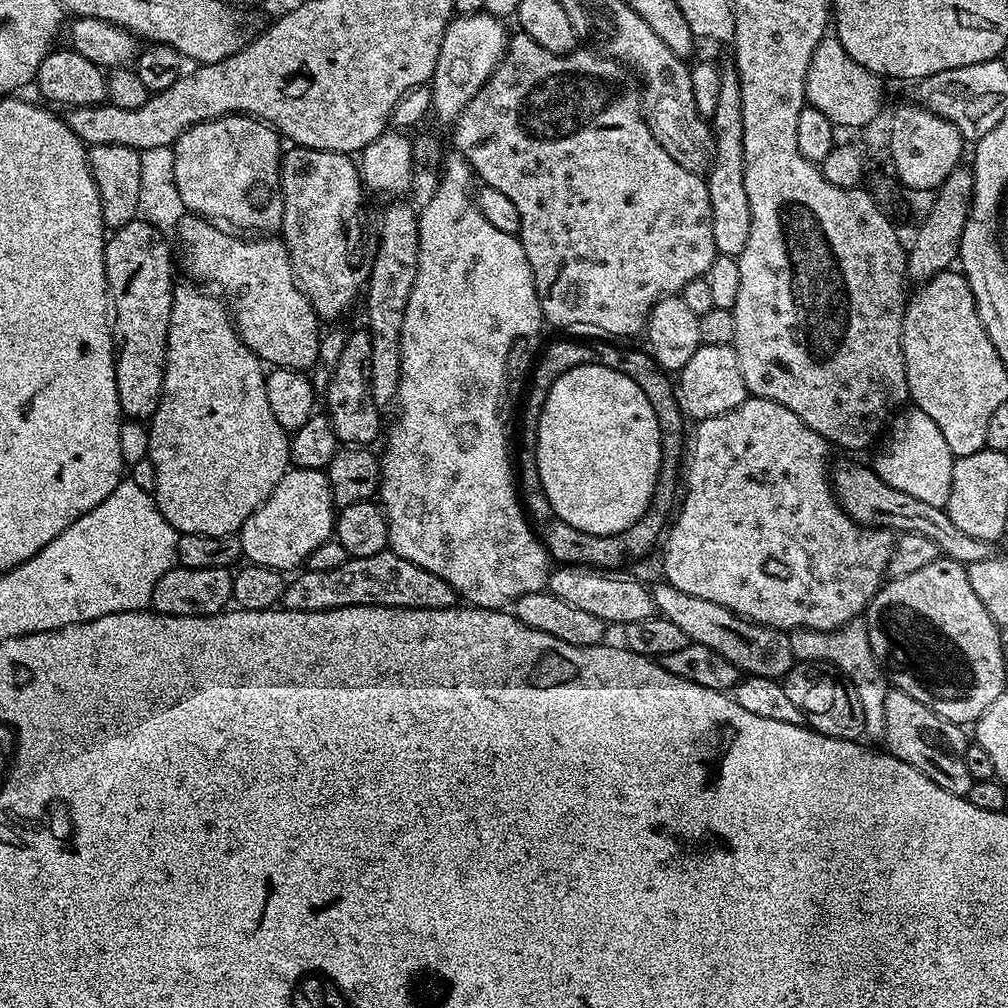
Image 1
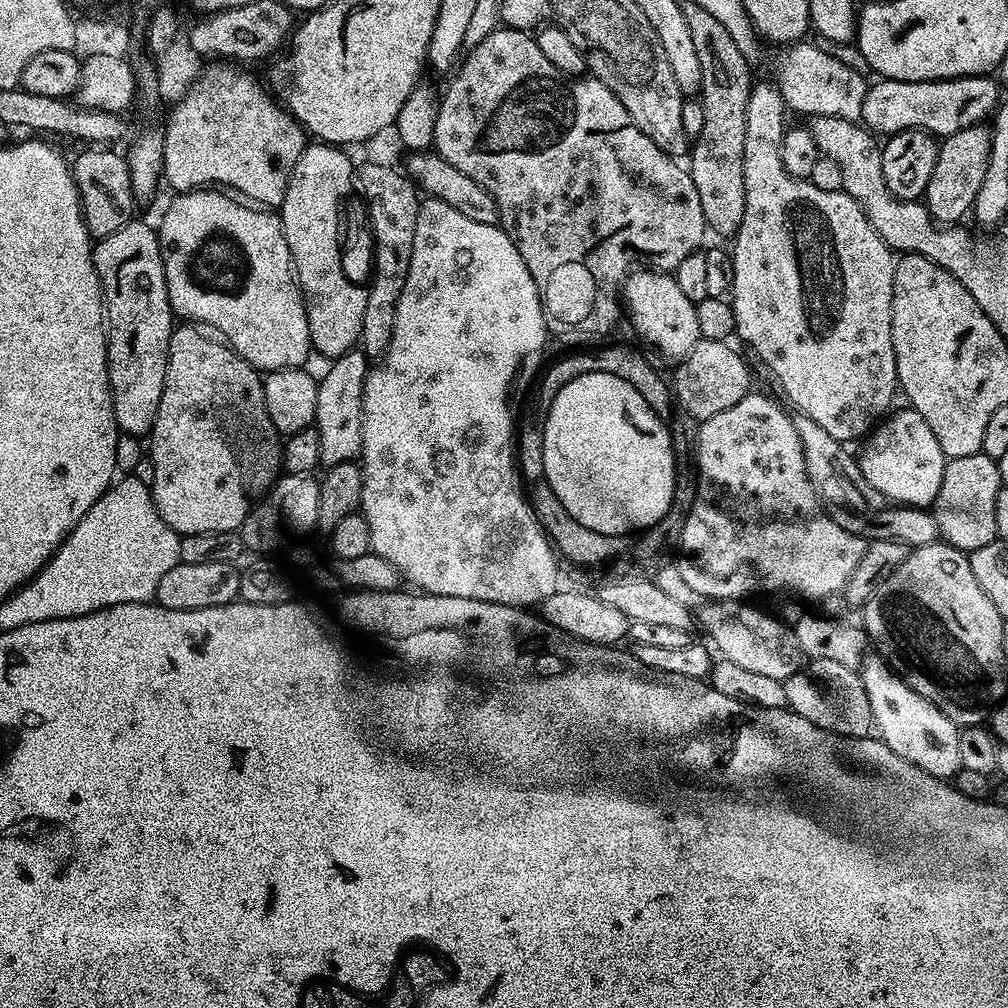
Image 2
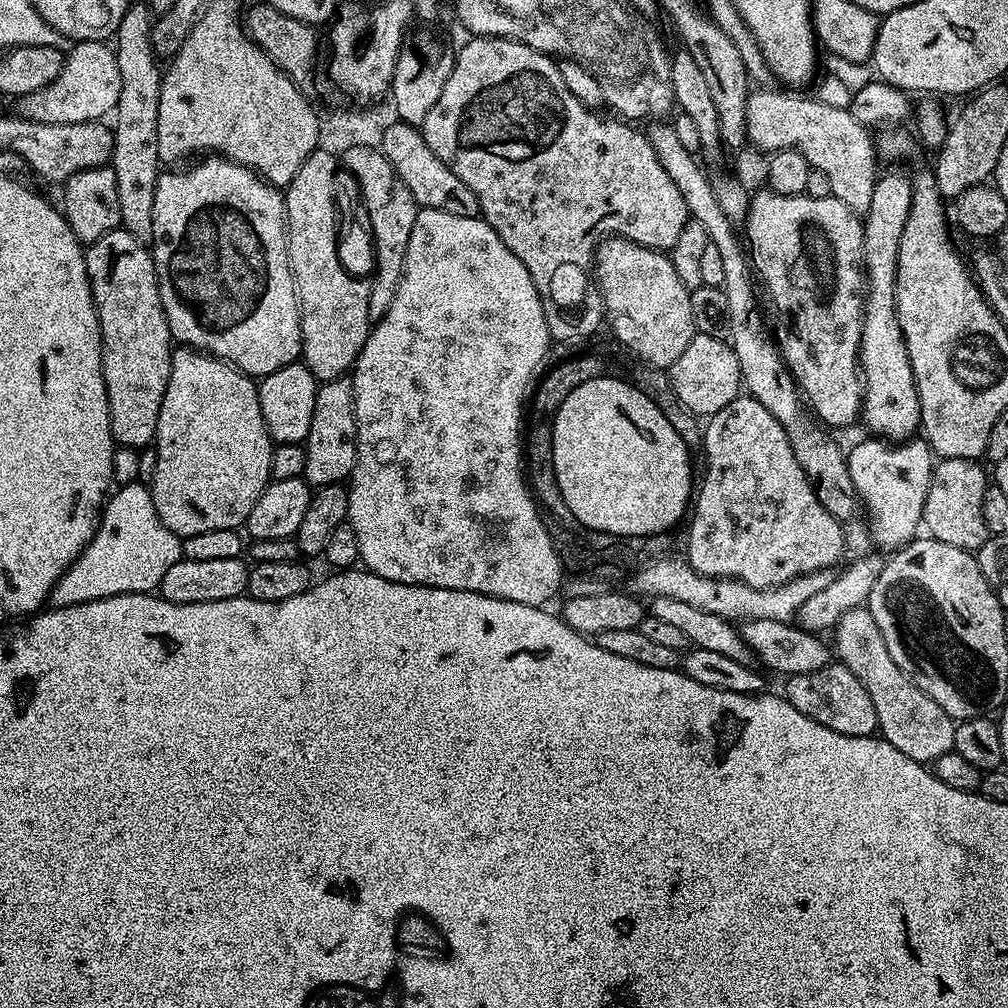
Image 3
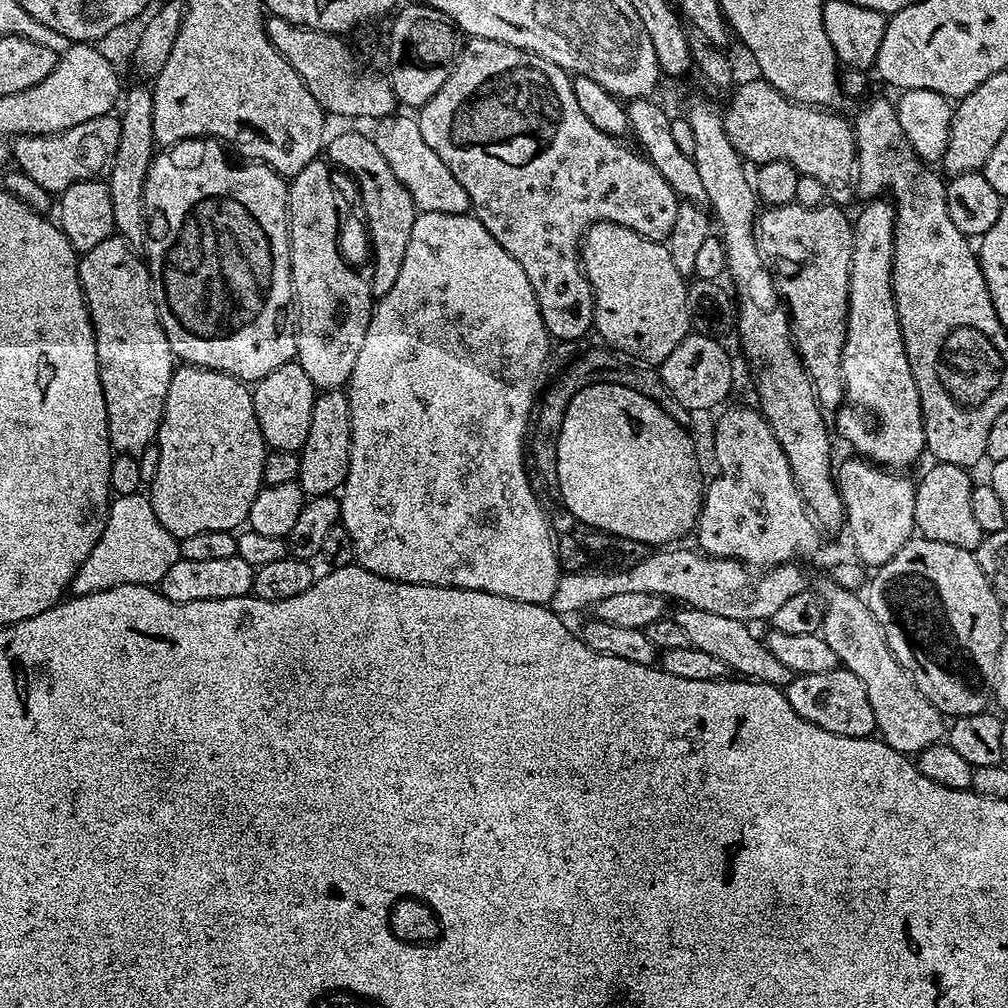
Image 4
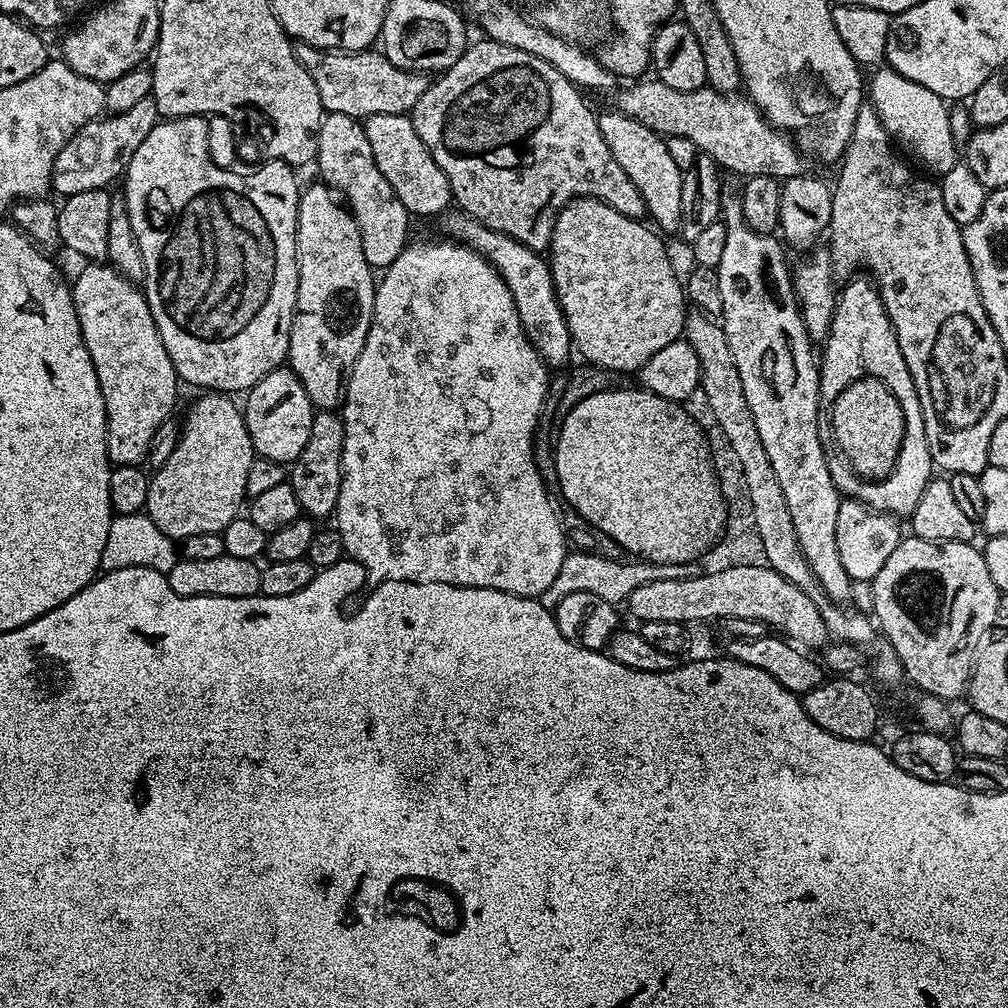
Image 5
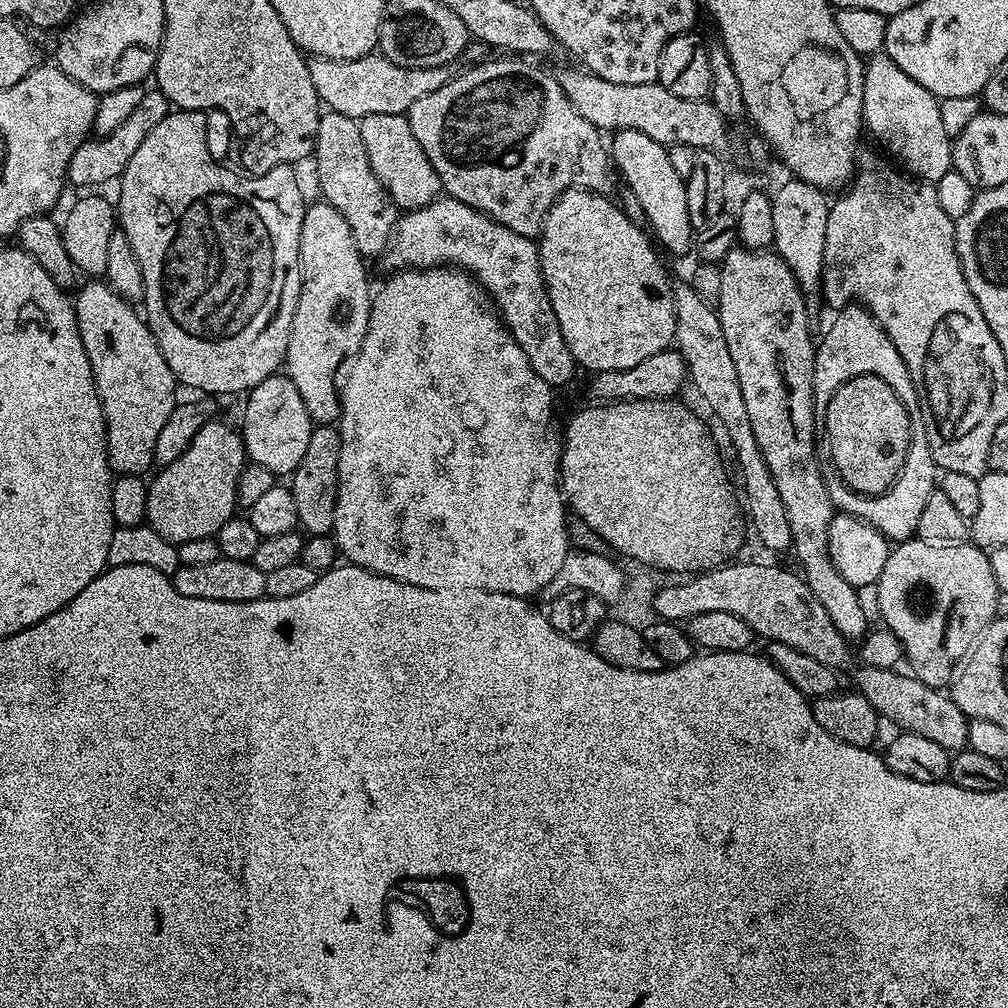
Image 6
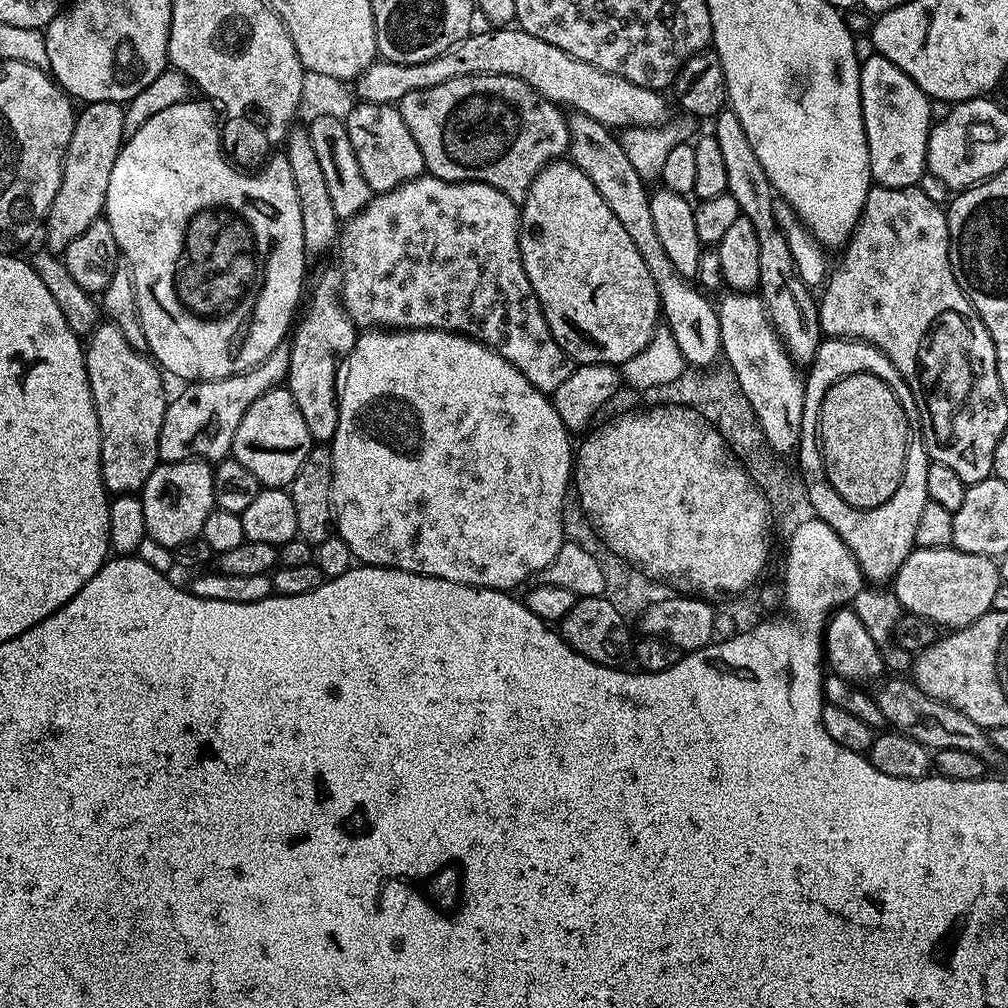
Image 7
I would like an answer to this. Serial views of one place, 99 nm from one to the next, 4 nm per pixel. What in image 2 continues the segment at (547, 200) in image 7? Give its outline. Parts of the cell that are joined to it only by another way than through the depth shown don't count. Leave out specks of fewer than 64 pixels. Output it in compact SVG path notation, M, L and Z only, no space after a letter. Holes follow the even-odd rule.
M636 270L624 281L622 308L632 328L664 360L679 362L700 341L696 305L682 294L675 275L655 270Z

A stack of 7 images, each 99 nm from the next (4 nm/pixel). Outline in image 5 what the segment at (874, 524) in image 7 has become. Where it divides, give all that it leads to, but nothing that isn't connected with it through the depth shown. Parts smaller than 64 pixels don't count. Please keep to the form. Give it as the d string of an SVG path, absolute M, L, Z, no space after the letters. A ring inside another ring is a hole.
M856 276L849 282L845 288L841 287L838 292L836 302L836 313L832 319L832 329L828 331L827 340L823 341L823 356L819 359L818 367L820 370L820 409L818 410L818 426L821 430L827 429L830 424L830 412L833 401L853 382L854 378L867 377L869 374L874 376L884 376L884 372L900 372L900 399L904 404L908 404L908 418L904 421L904 431L908 434L908 444L901 444L904 450L904 468L896 472L896 476L885 476L883 479L877 479L875 482L865 482L860 478L853 478L848 488L853 497L871 504L873 507L888 511L892 514L910 514L914 506L918 504L918 498L922 496L922 490L926 488L929 482L934 478L934 465L932 455L926 442L926 430L924 429L924 415L922 406L918 398L918 390L914 386L914 378L910 378L910 370L906 366L906 358L902 358L902 350L898 346L896 332L892 329L890 318L884 309L884 303L880 297L880 290L871 279L864 276Z

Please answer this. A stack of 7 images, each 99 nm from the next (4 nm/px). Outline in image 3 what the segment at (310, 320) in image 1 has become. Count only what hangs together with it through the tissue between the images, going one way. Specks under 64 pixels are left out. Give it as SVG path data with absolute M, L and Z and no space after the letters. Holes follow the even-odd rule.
M208 158L205 164L197 166L193 172L164 170L159 173L154 190L153 234L150 251L154 270L158 278L158 290L162 298L162 310L168 319L168 329L177 345L203 350L248 373L253 378L263 378L274 370L301 359L300 350L300 304L296 300L296 280L288 261L288 221L284 211L284 192L277 185L256 175L251 168L244 168L223 158Z

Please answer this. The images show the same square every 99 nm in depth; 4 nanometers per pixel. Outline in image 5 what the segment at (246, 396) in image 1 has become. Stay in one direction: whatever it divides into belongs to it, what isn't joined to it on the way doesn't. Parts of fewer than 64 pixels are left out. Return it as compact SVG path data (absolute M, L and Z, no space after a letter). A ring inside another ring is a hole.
M200 394L192 404L184 429L179 429L176 445L161 468L151 473L148 482L146 514L173 542L185 540L190 534L223 533L230 522L241 515L248 491L246 478L250 474L250 462L254 458L252 439L246 430L244 413L239 403L235 404L228 394Z

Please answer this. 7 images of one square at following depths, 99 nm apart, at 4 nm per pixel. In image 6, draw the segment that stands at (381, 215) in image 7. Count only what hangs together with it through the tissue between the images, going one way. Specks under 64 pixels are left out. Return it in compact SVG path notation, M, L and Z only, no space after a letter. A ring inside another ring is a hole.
M440 194L423 206L405 211L396 220L387 256L394 266L393 269L396 270L436 270L441 266L455 266L457 269L465 268L466 271L473 272L480 279L481 286L492 295L497 308L495 311L503 327L513 342L526 354L538 378L552 385L553 389L560 390L560 387L570 383L572 375L578 372L577 362L566 346L566 338L562 338L562 330L550 306L548 291L540 273L540 254L537 245L529 237L493 218L487 211L473 207L462 200L455 200L453 196Z

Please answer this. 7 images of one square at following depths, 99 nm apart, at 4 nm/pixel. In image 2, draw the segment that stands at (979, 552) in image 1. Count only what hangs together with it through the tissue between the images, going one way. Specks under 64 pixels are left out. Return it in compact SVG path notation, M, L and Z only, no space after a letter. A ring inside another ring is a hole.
M807 423L800 428L800 441L806 458L806 474L810 478L810 486L814 486L824 511L842 530L850 530L856 536L863 536L875 540L896 540L908 546L909 549L921 548L927 544L937 543L940 531L936 525L936 517L927 508L911 508L909 504L894 504L878 490L870 486L870 482L864 480L860 473L860 465L848 452L844 452L845 445L839 440L830 438L826 430L822 430L817 424Z

